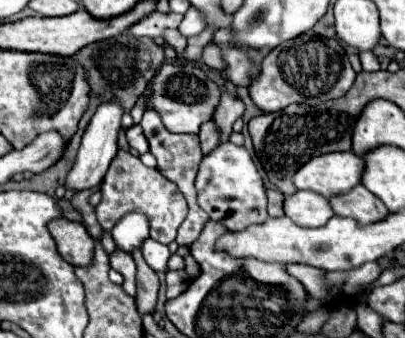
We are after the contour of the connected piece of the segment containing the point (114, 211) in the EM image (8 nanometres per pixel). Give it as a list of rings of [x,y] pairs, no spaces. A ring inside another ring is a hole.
[[[117,151],[117,157],[109,165],[109,171],[103,179],[101,195],[103,199],[97,205],[95,213],[97,213],[99,225],[105,231],[111,231],[113,223],[117,223],[117,219],[121,219],[125,211],[145,211],[145,215],[149,215],[151,239],[165,245],[169,245],[175,239],[175,233],[187,215],[187,203],[181,191],[169,179],[165,179],[157,169],[145,167],[139,157],[127,151]]]

